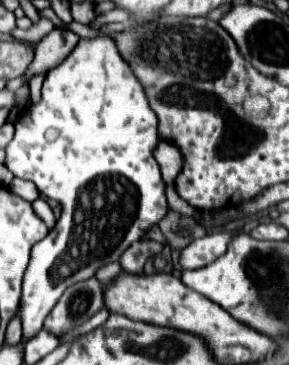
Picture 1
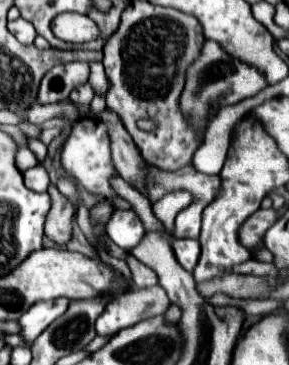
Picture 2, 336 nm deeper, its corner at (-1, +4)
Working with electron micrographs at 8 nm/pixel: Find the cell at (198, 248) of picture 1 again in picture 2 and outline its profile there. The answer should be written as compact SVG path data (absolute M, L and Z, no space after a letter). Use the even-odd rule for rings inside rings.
M185 238L185 240L171 240L171 244L173 244L173 252L175 252L179 264L181 264L185 270L193 272L195 264L197 264L197 260L199 260L199 254L201 254L199 240L187 240L187 238Z

